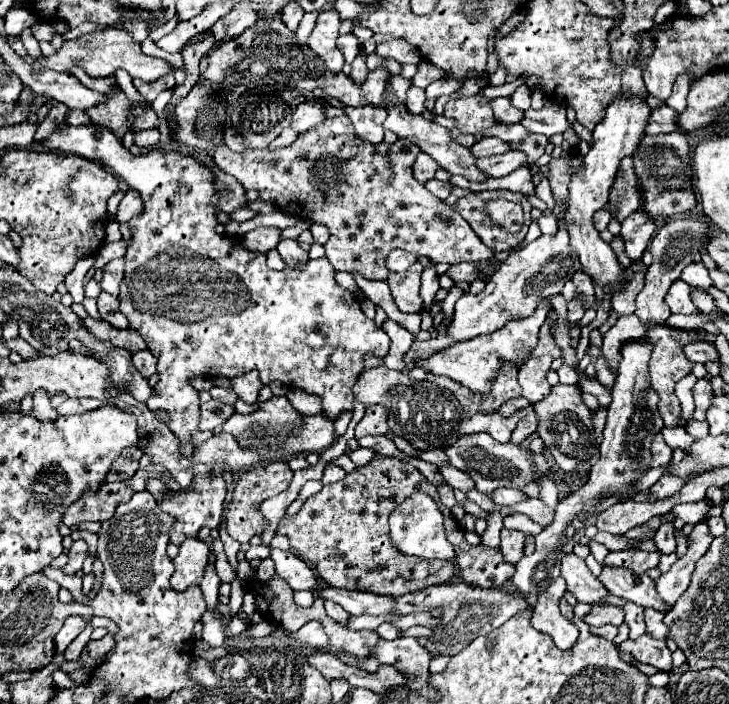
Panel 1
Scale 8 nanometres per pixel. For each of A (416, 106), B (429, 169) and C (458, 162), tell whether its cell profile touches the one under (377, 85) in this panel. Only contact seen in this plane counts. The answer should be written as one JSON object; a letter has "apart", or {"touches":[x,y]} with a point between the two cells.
{"A":"apart","B":"apart","C":{"touches":[384,97]}}

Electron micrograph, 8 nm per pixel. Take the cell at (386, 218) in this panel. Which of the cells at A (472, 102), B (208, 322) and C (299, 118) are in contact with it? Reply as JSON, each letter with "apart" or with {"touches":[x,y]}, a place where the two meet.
{"A":"apart","B":{"touches":[329,262]},"C":{"touches":[313,128]}}

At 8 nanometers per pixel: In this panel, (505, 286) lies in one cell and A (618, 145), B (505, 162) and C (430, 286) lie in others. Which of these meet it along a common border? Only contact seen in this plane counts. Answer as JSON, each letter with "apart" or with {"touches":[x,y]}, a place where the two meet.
{"A":{"touches":[574,250]},"B":"apart","C":"apart"}

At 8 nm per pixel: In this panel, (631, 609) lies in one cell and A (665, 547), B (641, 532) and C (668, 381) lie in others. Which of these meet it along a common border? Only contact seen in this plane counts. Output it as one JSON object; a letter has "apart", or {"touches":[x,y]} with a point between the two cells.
{"A":"apart","B":"apart","C":"apart"}

